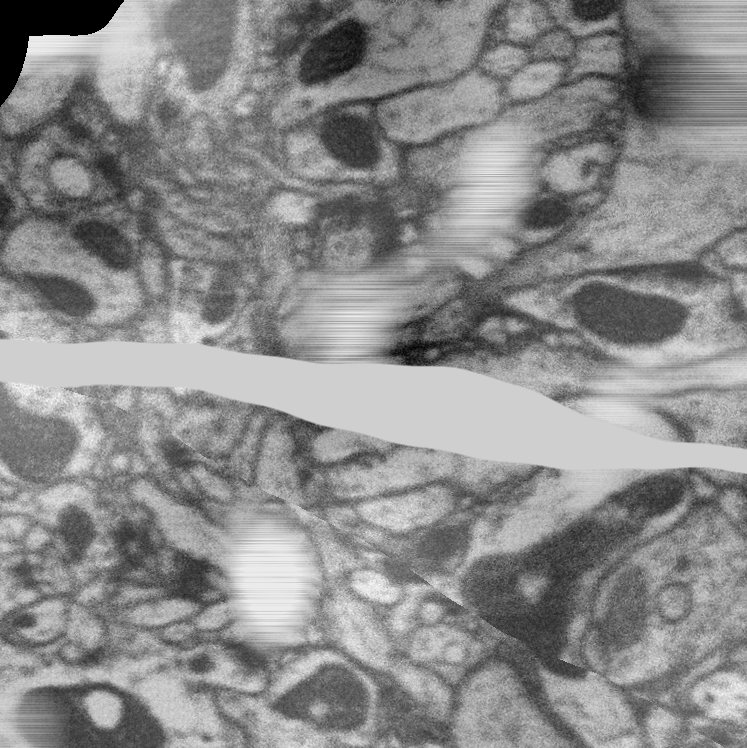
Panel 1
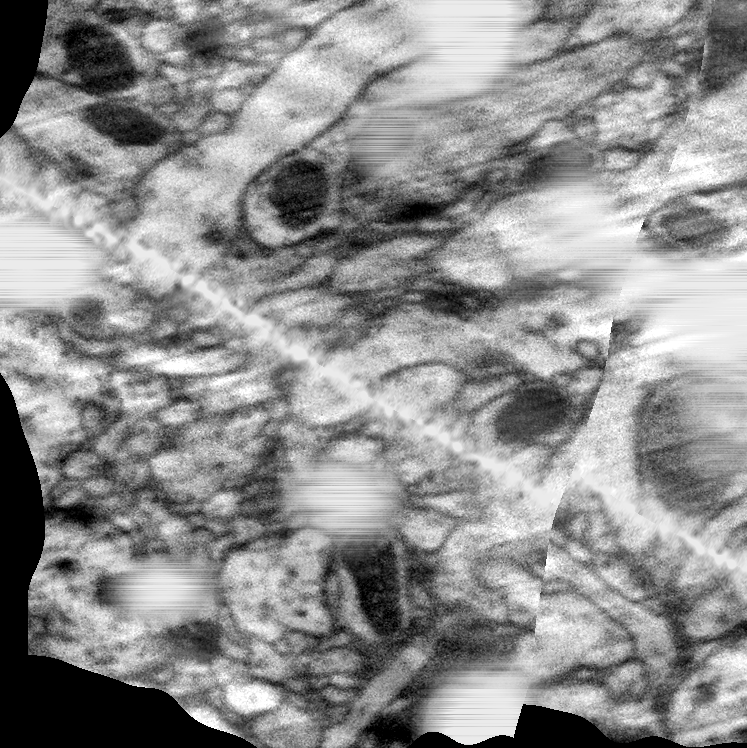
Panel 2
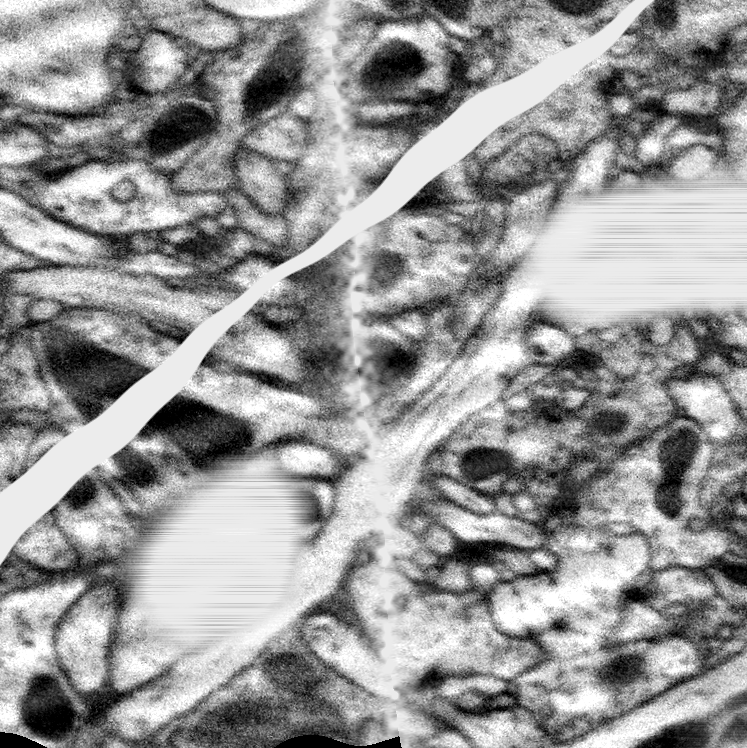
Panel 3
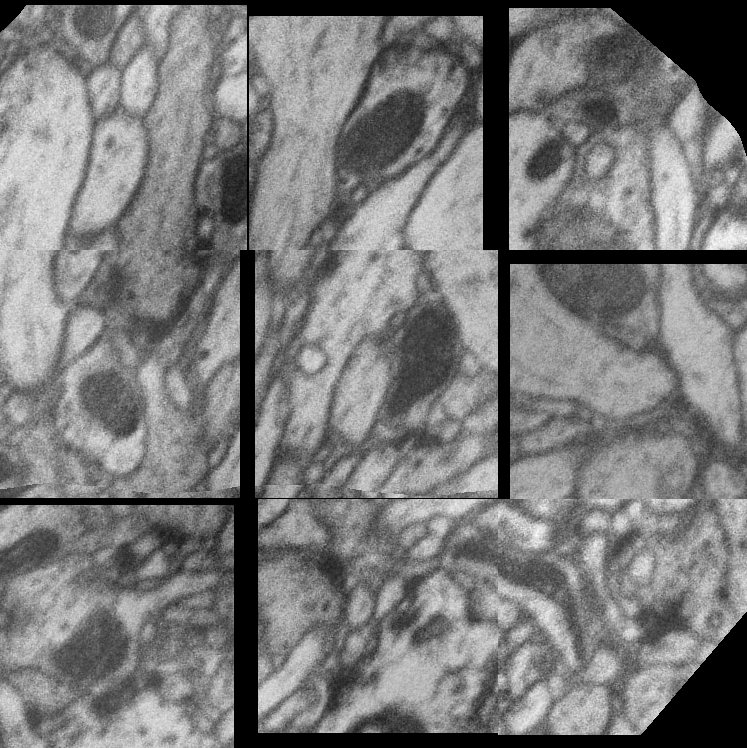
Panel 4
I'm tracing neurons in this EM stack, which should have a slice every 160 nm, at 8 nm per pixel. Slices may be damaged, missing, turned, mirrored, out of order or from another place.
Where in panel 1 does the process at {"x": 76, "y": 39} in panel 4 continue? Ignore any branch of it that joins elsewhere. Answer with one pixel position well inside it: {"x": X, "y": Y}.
{"x": 527, "y": 19}

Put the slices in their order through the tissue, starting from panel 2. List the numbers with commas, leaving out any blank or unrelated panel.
2, 4, 1, 3

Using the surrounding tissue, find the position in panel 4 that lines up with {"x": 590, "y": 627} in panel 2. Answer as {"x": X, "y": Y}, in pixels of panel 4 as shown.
{"x": 650, "y": 464}

